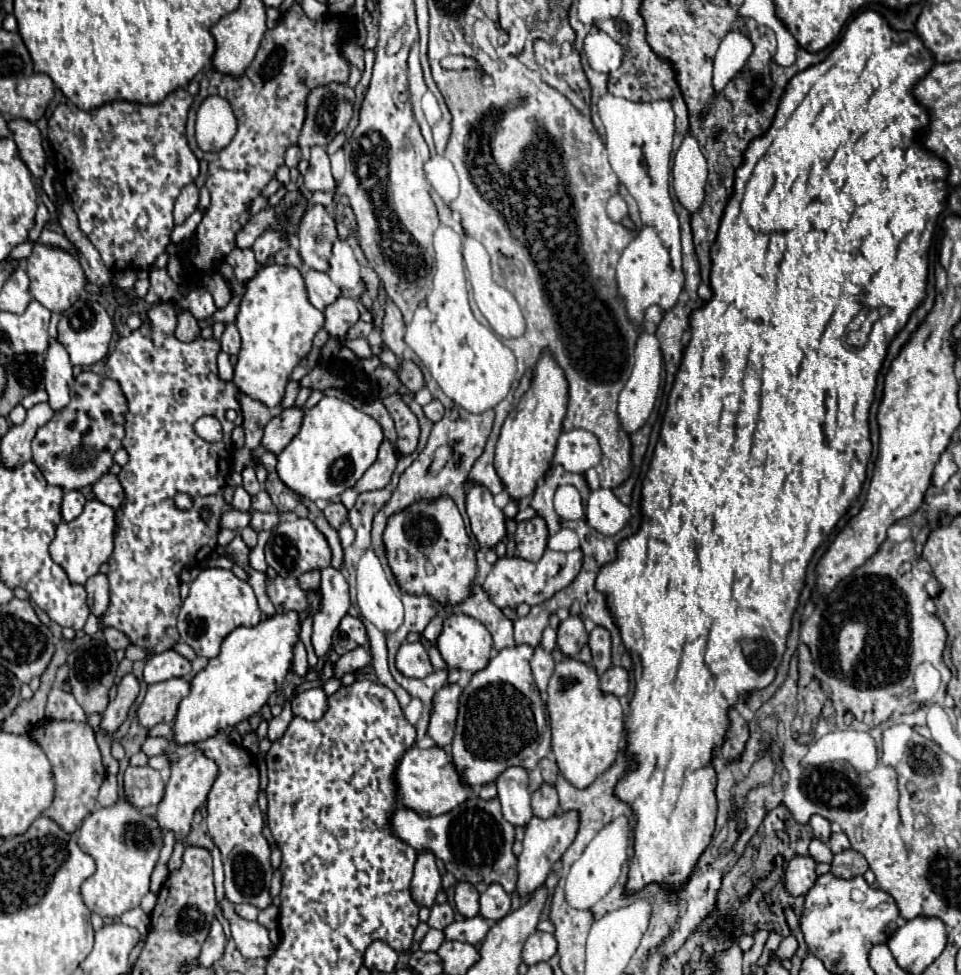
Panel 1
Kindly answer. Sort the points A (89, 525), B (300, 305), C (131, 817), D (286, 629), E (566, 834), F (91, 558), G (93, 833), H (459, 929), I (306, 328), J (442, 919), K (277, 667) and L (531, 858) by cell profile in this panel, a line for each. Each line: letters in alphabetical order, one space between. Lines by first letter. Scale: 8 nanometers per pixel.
A F
B I
C G
D K
E L
H
J

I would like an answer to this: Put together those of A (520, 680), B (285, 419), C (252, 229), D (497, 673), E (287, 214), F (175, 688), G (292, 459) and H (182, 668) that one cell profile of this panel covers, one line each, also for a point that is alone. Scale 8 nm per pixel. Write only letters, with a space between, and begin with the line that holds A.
A D
B
C E
F
G
H

